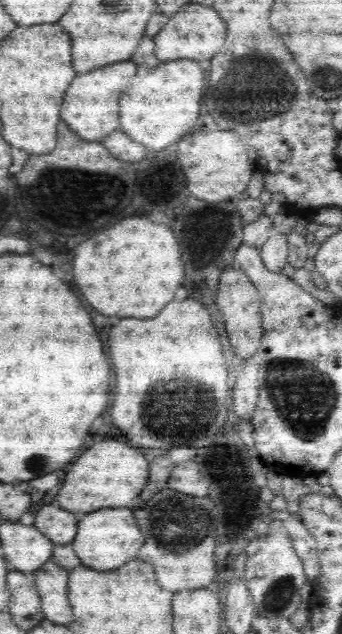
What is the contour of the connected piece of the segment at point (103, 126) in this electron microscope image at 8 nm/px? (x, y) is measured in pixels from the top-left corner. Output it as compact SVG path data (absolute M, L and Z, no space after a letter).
M130 59L127 61L115 62L103 66L103 69L95 69L91 73L77 75L67 89L67 95L61 103L61 119L79 133L85 141L99 141L107 137L109 133L119 129L119 97L129 85L129 81L135 77L137 64Z

